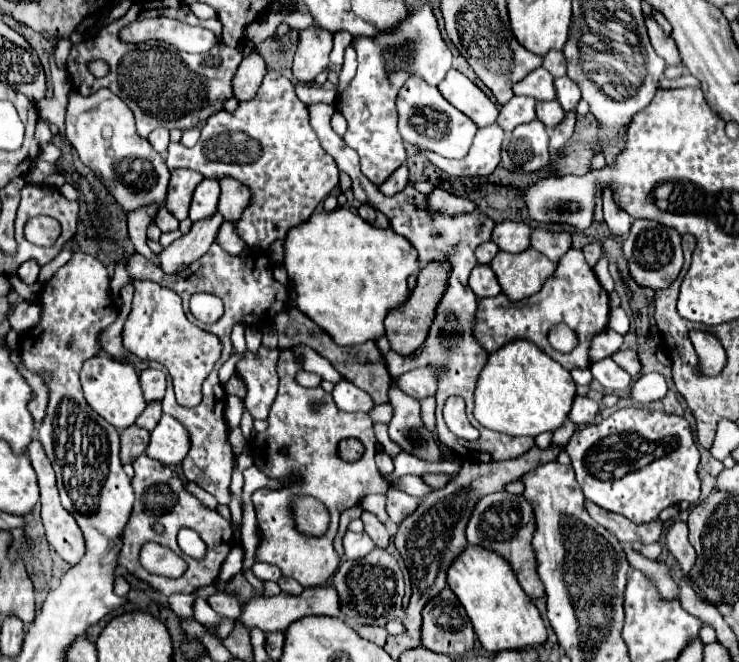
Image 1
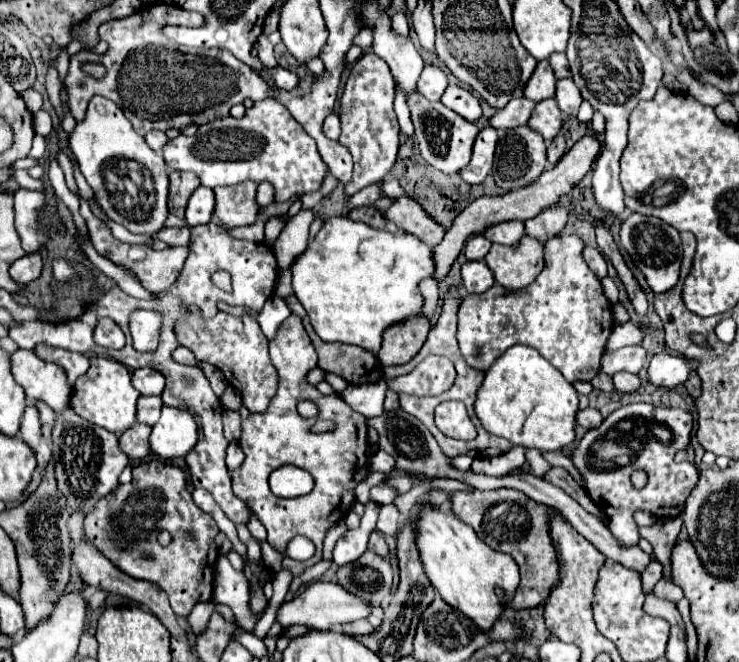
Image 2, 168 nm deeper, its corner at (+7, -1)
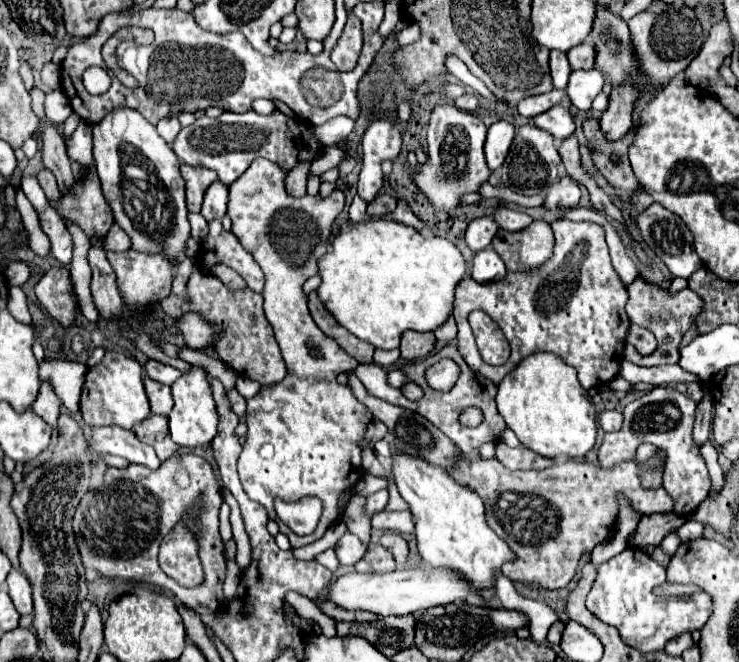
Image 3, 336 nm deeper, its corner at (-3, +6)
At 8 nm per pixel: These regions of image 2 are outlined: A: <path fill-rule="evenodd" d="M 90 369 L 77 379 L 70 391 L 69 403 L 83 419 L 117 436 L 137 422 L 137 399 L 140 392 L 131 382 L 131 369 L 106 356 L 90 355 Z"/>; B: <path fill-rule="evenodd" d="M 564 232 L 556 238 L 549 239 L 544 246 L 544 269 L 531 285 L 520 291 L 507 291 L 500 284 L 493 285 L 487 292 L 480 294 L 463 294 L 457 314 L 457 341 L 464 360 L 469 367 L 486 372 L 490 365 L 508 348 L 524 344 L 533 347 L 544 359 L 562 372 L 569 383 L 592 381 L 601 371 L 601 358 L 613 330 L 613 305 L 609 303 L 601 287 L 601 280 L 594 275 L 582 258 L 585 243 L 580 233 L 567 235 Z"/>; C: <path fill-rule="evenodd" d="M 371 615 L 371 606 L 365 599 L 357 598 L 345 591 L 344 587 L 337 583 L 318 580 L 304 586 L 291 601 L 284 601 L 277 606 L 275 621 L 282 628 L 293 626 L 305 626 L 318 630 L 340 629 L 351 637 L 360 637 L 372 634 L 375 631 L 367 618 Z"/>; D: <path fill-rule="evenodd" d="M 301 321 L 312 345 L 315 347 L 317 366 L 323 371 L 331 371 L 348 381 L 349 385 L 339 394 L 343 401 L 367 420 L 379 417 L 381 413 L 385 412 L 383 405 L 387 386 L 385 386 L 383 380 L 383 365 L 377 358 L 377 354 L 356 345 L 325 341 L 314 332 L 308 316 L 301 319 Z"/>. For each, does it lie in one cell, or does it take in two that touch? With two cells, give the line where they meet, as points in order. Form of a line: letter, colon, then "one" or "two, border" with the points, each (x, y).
A: one
B: one
C: two, border (366, 618), (351, 620), (340, 628)
D: two, border (382, 379), (359, 385), (349, 384)

